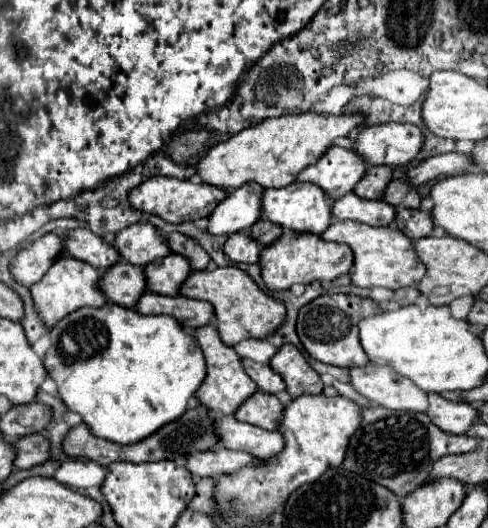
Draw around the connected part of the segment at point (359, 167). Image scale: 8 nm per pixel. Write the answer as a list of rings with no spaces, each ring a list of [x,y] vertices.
[[[330,146],[322,158],[318,158],[316,164],[310,164],[308,168],[304,168],[300,174],[298,174],[298,182],[310,182],[318,188],[322,188],[322,192],[326,194],[326,198],[330,200],[338,200],[342,198],[344,194],[352,192],[354,190],[354,184],[364,176],[368,164],[356,156],[352,150],[346,150],[346,148],[338,148],[338,146]]]

